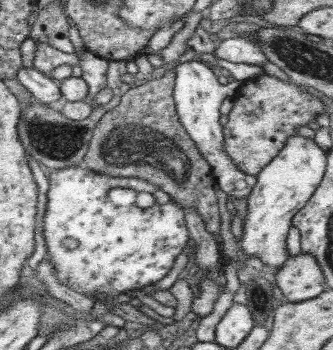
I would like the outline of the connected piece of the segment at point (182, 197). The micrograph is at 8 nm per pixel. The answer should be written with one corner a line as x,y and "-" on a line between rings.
175,69
162,78
133,85
120,105
108,111
94,128
82,166
112,178
139,178
162,189
182,207
194,207
208,232
219,237
221,223
216,191
217,180
208,160
202,156
178,118
174,106

